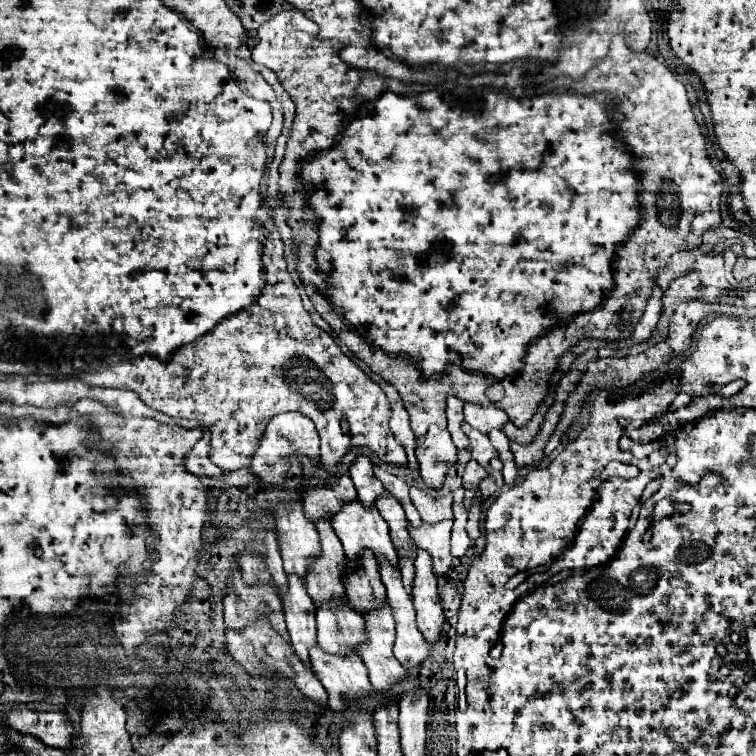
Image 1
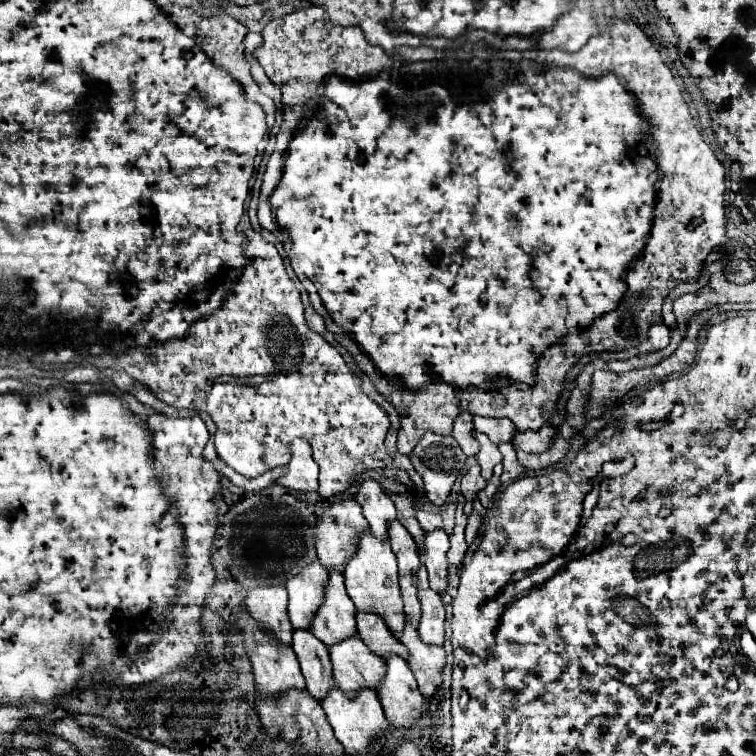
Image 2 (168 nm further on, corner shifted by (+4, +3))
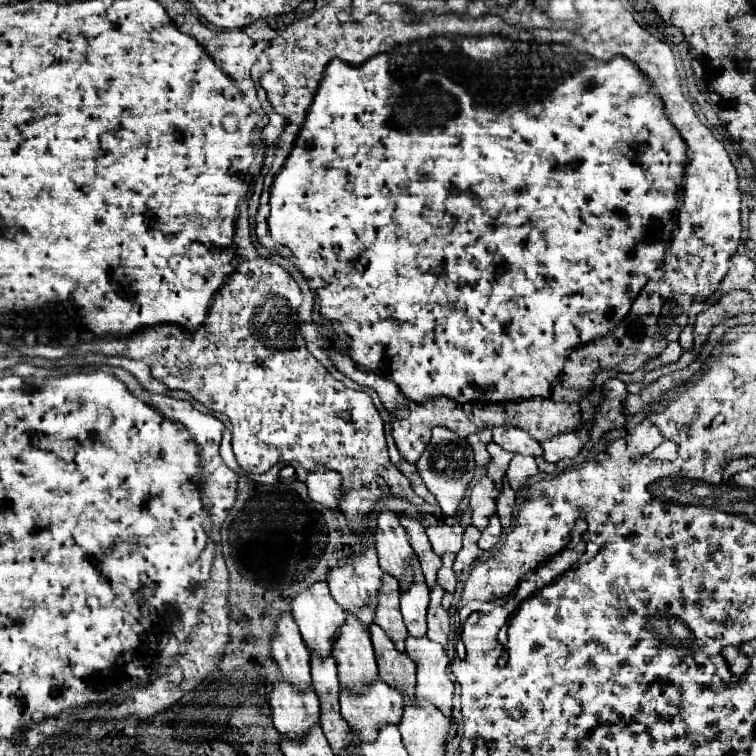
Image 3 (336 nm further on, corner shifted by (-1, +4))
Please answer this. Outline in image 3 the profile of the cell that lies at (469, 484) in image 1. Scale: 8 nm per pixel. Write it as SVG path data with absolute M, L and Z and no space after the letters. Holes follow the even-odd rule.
M482 477L476 481L476 485L470 491L470 509L472 509L472 525L476 525L480 531L486 529L488 517L496 513L494 499L498 497L498 489L488 477Z

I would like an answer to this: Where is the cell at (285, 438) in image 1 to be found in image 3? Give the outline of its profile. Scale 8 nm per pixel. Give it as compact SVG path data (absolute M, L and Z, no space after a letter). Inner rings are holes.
M316 467L308 471L306 477L306 487L310 499L324 507L334 507L338 509L338 495L342 493L342 477L326 467Z

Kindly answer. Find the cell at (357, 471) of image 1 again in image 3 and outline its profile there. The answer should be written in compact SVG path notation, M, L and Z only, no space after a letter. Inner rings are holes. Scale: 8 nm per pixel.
M382 509L376 519L376 549L382 571L400 579L400 587L408 587L410 575L406 573L406 555L410 555L412 547L398 515L388 509Z

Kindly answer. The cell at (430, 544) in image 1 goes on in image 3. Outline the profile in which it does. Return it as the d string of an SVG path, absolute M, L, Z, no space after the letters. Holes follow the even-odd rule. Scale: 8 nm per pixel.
M442 555L442 567L438 571L438 585L444 587L446 593L454 593L456 587L456 573L452 571L454 559L456 555Z

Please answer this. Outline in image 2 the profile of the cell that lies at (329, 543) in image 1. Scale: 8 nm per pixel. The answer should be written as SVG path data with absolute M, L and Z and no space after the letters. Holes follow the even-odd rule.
M331 572L327 588L325 588L325 604L317 612L311 632L325 646L337 644L337 640L345 640L357 634L355 614L357 614L357 608L345 592L343 574Z

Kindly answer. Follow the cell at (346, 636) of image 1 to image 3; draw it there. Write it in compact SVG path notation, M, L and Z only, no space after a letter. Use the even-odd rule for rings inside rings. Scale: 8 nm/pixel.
M376 677L374 683L364 685L358 693L350 693L348 689L342 689L340 707L342 707L342 717L348 723L354 723L354 727L358 727L358 731L362 731L362 735L366 735L366 739L374 739L374 727L378 727L378 723L396 725L398 719L402 717L402 695L394 687L384 683L380 677Z

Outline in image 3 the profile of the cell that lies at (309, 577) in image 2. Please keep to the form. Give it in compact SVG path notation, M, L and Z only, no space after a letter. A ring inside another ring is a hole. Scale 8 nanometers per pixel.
M316 581L292 599L292 617L306 645L314 647L318 655L330 655L330 639L334 639L334 631L346 613L330 595L328 583Z

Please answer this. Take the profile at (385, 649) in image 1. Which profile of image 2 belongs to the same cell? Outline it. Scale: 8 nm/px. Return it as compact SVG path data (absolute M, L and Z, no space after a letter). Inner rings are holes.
M387 658L387 674L379 684L379 700L389 724L397 730L413 728L427 714L427 700L417 688L417 680L403 658Z

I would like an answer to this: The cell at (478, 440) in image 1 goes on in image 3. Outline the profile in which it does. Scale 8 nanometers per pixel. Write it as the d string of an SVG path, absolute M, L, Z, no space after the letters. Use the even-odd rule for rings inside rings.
M488 443L488 453L490 453L490 463L486 465L488 477L500 489L502 487L502 477L504 477L504 473L506 473L514 455L508 453L508 451L502 451L502 447L496 445L496 443Z

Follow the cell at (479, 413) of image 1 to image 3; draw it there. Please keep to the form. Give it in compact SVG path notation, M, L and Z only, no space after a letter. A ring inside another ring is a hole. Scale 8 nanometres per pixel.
M500 425L500 427L490 427L494 443L498 443L502 449L512 451L512 453L522 453L522 455L542 455L542 447L536 439L532 439L526 431L512 427L512 425Z

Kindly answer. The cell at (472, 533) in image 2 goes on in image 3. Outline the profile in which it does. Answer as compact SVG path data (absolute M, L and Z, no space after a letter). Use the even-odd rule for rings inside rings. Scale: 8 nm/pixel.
M488 527L488 529L482 531L482 537L480 537L480 541L478 541L478 547L480 547L480 549L492 549L498 541L500 541L500 531L492 533L490 527Z

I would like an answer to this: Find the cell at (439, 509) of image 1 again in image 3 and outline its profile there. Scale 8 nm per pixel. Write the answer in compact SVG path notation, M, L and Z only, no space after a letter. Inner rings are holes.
M430 525L426 527L426 535L434 553L458 553L462 549L462 525Z

